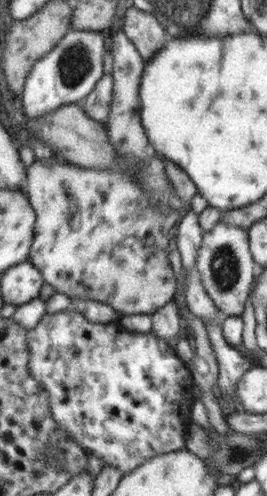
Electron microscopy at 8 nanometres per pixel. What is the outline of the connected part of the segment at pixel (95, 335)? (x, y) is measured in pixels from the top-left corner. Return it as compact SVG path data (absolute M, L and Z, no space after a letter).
M73 310L43 314L28 331L30 375L45 389L50 399L50 412L67 439L73 439L87 451L125 475L141 466L146 459L184 449L183 441L191 409L191 375L173 355L173 349L149 331L145 334L122 329L116 321L95 323Z

